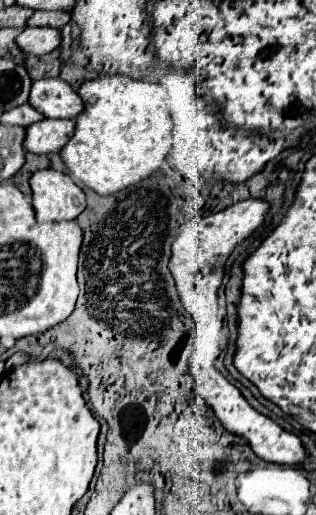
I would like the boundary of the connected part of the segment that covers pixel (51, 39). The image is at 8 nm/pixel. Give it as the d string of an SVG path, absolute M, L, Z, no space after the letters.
M25 28L19 36L17 36L17 44L19 48L29 56L43 56L53 52L55 48L59 48L59 30L55 28Z

